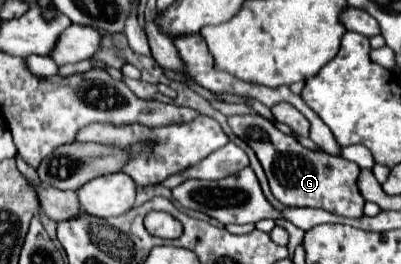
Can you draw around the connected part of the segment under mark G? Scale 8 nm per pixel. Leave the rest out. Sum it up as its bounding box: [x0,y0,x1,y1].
[228,114,364,218]

